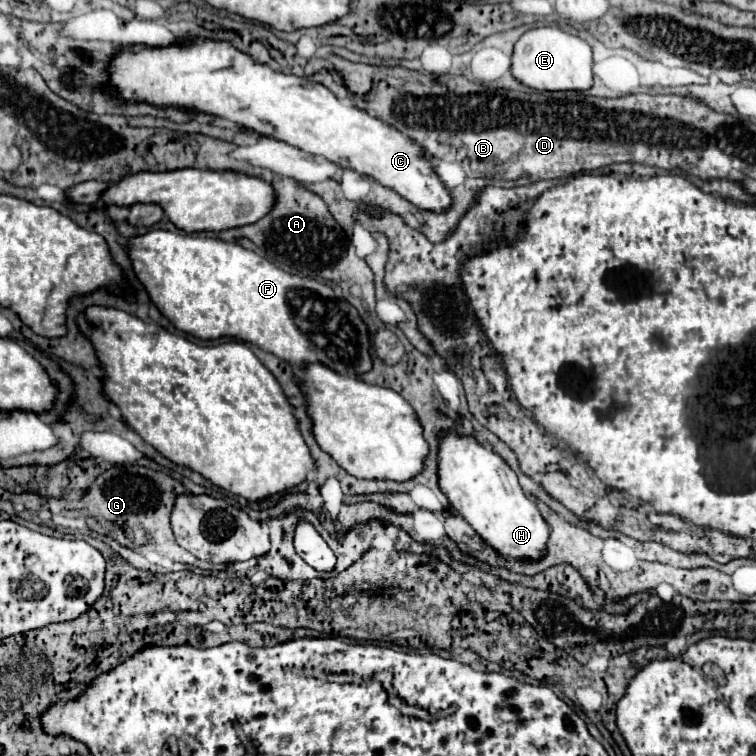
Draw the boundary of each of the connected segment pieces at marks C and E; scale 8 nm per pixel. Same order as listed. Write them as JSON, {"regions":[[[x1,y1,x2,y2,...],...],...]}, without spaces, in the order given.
{"regions":[[[196,38,196,40,192,40,192,42,188,42,188,44,182,44,182,46,166,46,166,48,148,48,148,46,140,46,138,50,136,50,136,48,126,48,126,50,118,52,118,54,112,58,112,64,110,64,110,84,116,88,118,96,120,96,122,100,126,100,126,102,148,102,148,104,156,104,156,106,182,106,182,108,190,108,190,110,196,110,196,112,202,112,202,114,222,116,222,118,228,118,228,120,232,120,232,122,238,122,238,124,242,124,242,126,246,126,246,128,252,128,252,130,256,130,258,134,272,136,272,138,276,138,276,140,282,140,282,142,288,142,288,144,292,144,292,146,296,146,296,148,302,148,302,150,306,150,306,152,310,152,310,154,314,154,314,156,324,156,324,158,328,158,330,162,334,162,334,164,338,164,338,166,342,166,342,168,350,168,350,170,354,170,354,172,358,172,358,174,364,174,364,176,368,176,368,178,374,178,378,184,382,184,382,186,394,190,396,194,400,194,402,198,406,198,408,202,412,202,412,204,414,204,416,208,420,208,420,210,444,212,444,210,448,210,448,208,452,206,452,196,450,196,448,188,444,186,444,182,442,182,442,180,438,178,438,174,434,172,434,158,432,158,428,152,424,152,424,148,422,148,416,140,412,140,410,136,404,136,404,134,398,132,394,126,388,126,388,124,384,124,382,120,372,118,372,116,368,116,366,112,362,112,362,110,358,110,358,108,354,108,354,106,348,106,348,104,340,102,340,100,338,100,328,88,324,88,322,84,314,84,314,82,310,82,308,78,286,76,286,74,274,72,272,68,268,68,268,66,264,66,264,64,254,62,248,54,236,50,230,42,200,40,200,38]],[[542,26,528,30,514,44,512,76,534,90,588,90,592,86,592,50,590,46,560,28]]]}

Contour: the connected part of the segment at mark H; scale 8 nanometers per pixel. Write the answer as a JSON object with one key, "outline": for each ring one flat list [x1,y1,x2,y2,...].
{"outline":[[454,432,442,434,438,452,440,488,452,508,478,532,484,544,492,546,502,558,536,562,544,558,550,526,538,506,522,492,516,474,494,450,486,450,474,436]]}

